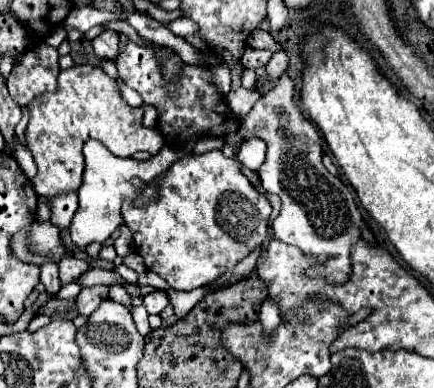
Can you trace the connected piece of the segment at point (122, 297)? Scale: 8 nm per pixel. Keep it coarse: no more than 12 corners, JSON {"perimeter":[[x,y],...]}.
{"perimeter":[[110,286],[110,298],[132,312],[132,300],[124,286]]}

